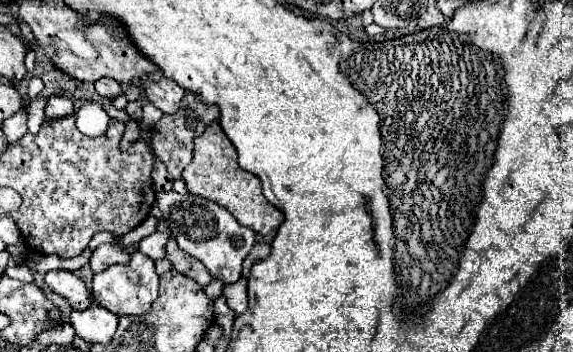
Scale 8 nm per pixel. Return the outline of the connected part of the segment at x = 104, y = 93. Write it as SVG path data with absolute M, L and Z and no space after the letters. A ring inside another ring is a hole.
M109 77L95 81L95 89L97 89L97 93L99 93L101 97L105 97L105 99L115 99L117 95L123 93L123 91L121 91L121 85L119 85L115 79L109 79Z

